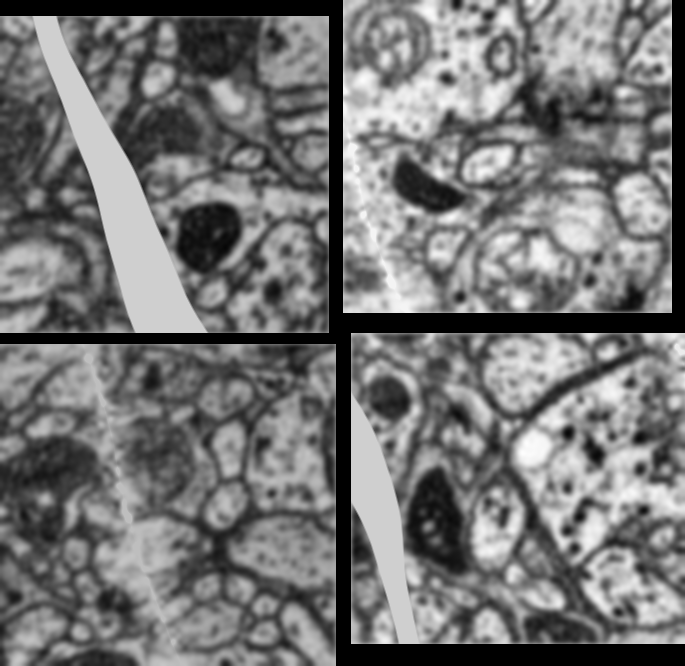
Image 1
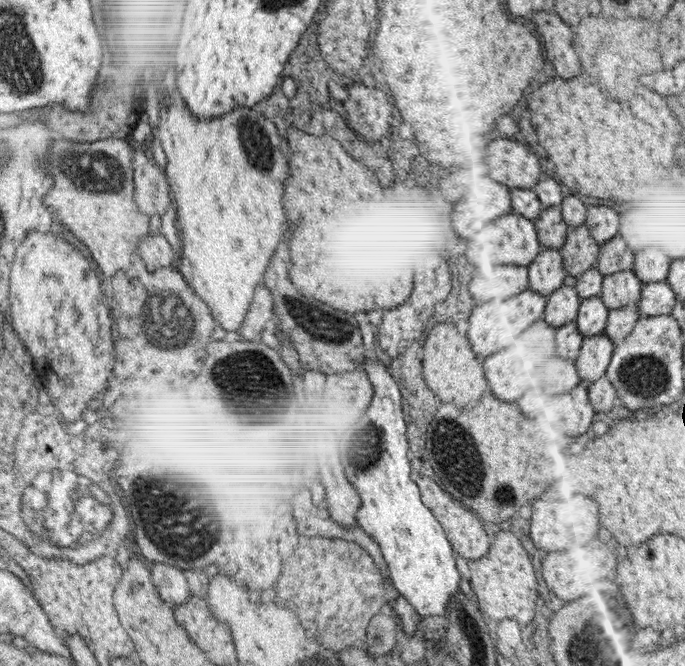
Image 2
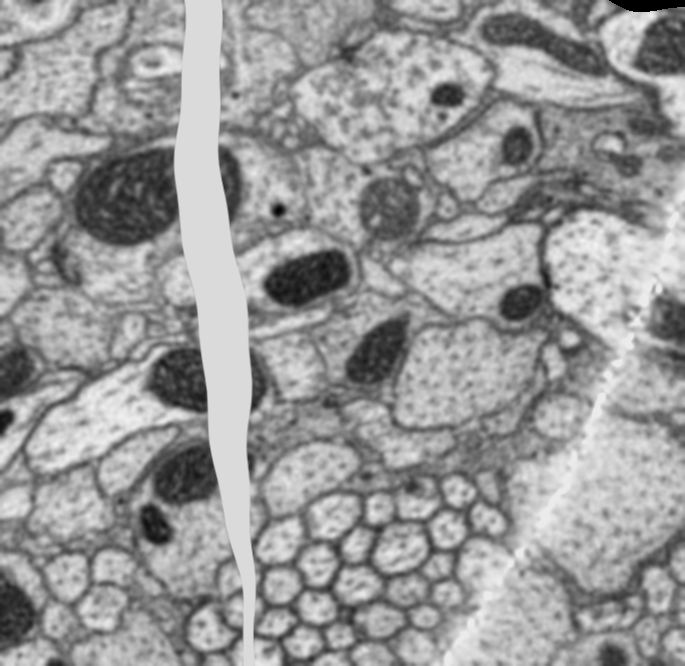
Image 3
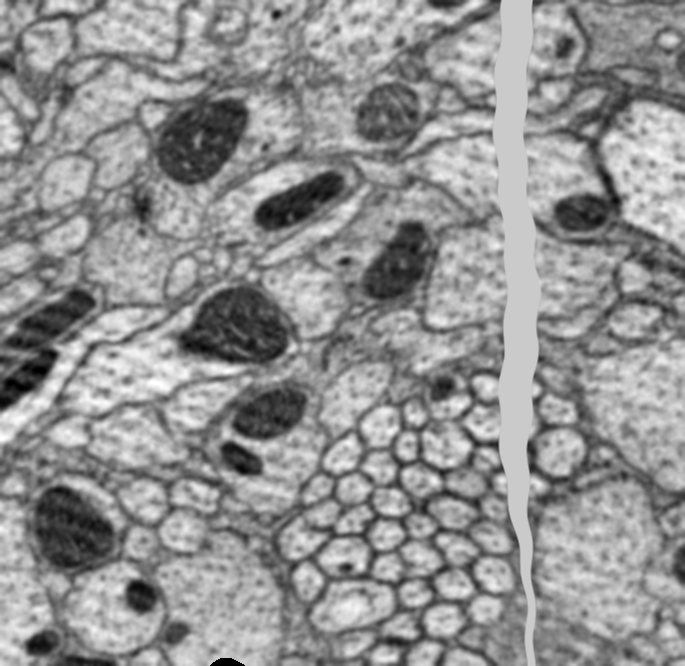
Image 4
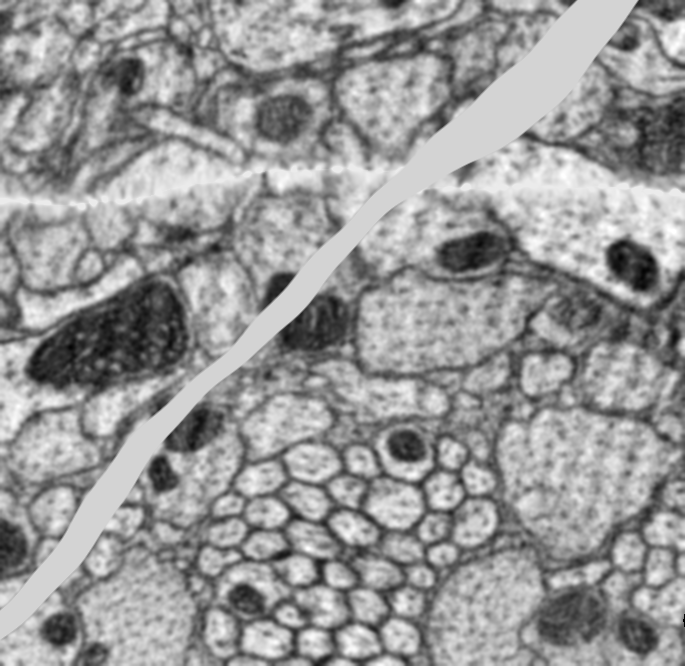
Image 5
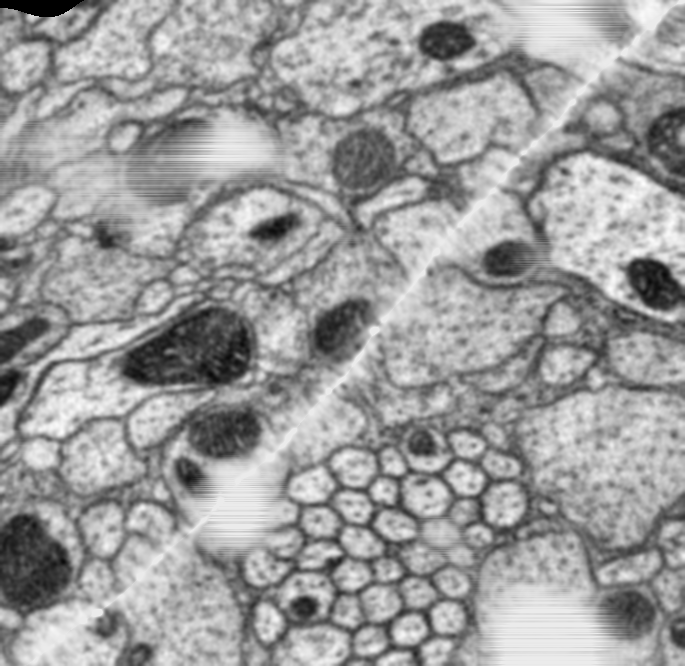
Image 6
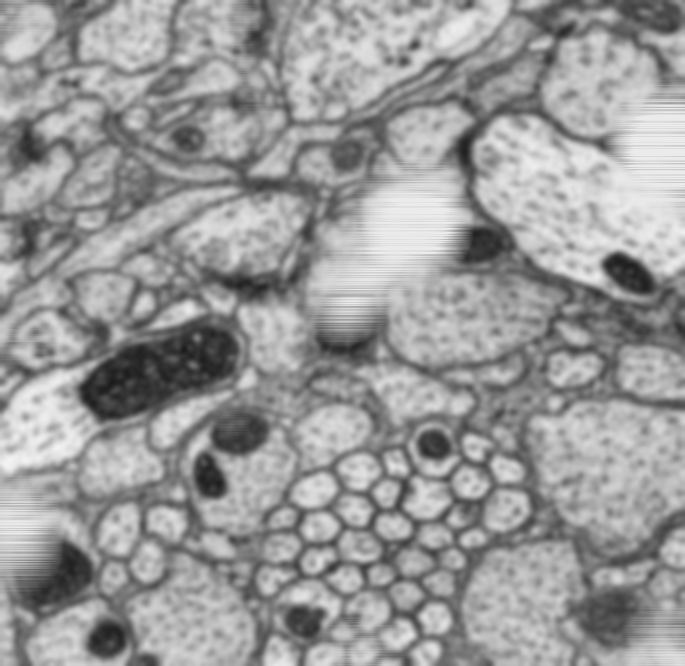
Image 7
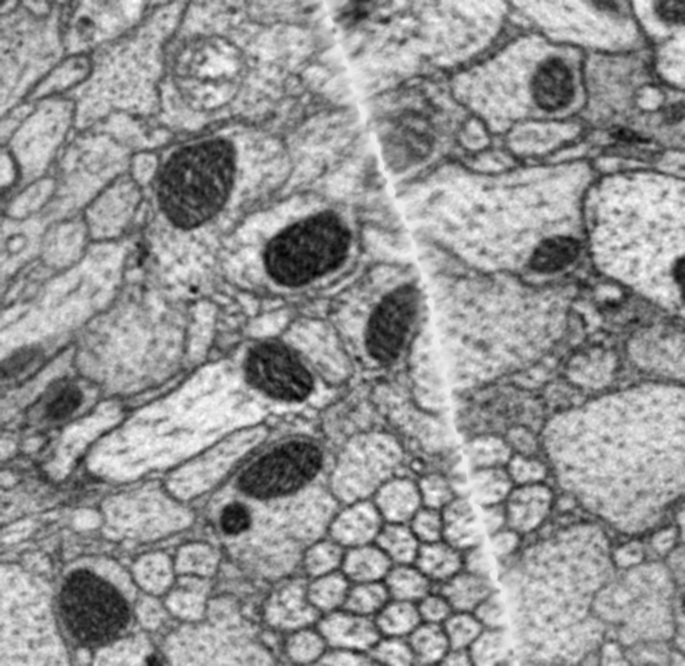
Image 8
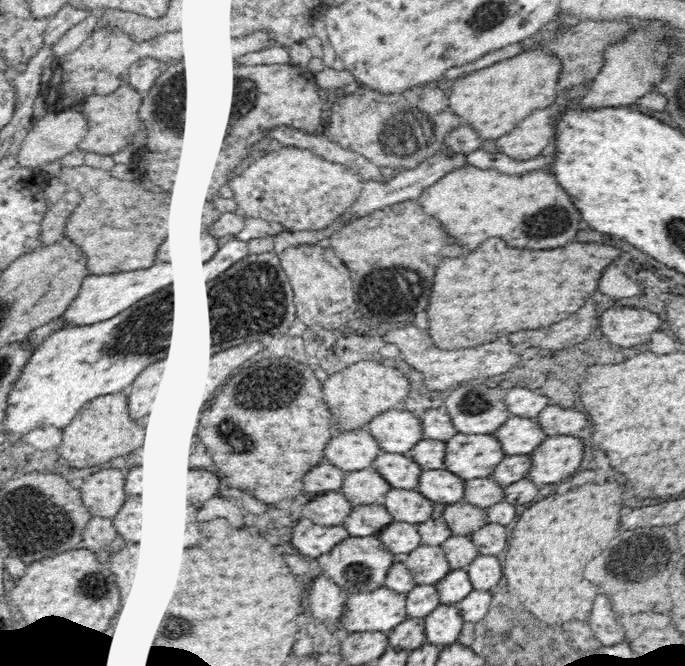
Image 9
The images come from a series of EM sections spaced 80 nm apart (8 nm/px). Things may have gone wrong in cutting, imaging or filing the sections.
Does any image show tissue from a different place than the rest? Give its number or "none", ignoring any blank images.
1

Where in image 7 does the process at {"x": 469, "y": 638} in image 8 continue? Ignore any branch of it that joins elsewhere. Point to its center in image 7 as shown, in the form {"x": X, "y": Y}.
{"x": 408, "y": 596}

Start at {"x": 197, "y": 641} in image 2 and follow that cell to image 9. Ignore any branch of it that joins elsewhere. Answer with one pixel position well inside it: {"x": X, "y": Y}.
{"x": 112, "y": 120}

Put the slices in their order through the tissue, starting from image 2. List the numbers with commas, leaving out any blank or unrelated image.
2, 8, 3, 4, 6, 9, 5, 7

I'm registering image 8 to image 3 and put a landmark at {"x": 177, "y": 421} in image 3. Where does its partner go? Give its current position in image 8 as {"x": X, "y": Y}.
{"x": 271, "y": 420}

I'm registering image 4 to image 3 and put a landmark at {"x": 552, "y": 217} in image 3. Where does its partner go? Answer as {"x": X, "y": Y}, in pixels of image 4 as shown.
{"x": 617, "y": 122}

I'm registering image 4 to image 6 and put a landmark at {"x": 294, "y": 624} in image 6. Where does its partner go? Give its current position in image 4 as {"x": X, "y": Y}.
{"x": 337, "y": 586}

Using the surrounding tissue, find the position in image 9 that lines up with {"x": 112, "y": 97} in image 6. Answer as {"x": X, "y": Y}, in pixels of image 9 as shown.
{"x": 130, "y": 35}

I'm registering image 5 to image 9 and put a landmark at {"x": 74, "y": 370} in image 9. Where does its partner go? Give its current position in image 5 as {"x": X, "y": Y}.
{"x": 15, "y": 381}

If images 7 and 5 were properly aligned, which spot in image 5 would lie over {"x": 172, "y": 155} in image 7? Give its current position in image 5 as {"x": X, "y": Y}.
{"x": 116, "y": 92}

